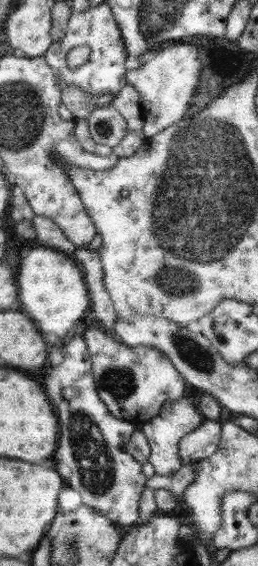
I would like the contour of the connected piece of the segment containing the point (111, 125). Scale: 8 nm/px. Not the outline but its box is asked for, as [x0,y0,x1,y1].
[86,107,127,148]

